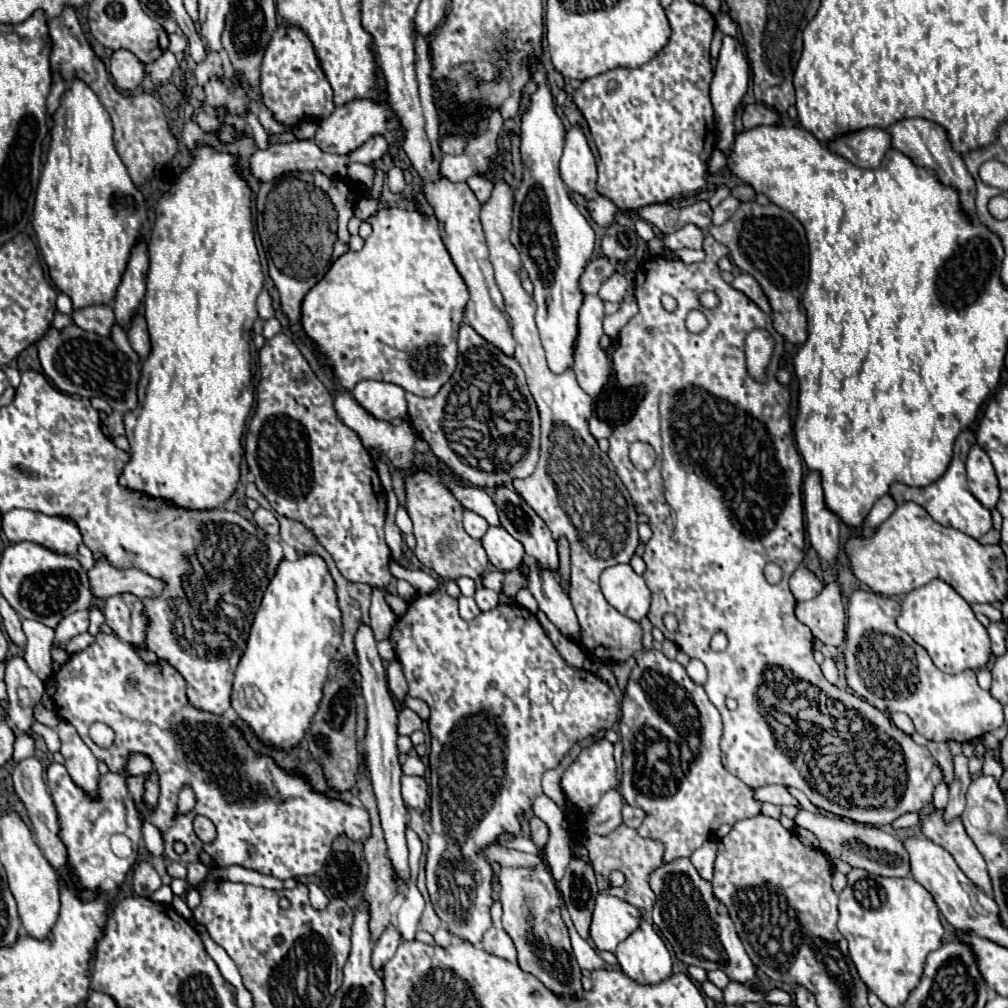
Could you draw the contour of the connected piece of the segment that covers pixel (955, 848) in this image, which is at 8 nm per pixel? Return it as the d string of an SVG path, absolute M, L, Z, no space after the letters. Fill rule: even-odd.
M935 809L921 817L921 833L933 843L947 849L957 861L959 869L987 895L991 895L991 879L987 875L987 865L971 837L967 835L963 821L943 821L943 809Z

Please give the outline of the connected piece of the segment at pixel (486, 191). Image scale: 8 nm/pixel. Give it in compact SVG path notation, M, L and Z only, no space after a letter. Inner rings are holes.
M483 175L469 177L469 179L467 179L467 185L473 189L475 197L477 197L481 203L487 201L487 197L491 197L491 193L493 193L493 181L487 179L487 177L483 177Z

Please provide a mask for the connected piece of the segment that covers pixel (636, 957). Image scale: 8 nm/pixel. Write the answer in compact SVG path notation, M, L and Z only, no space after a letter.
M647 921L619 943L615 957L621 971L641 985L657 985L671 975L671 955Z

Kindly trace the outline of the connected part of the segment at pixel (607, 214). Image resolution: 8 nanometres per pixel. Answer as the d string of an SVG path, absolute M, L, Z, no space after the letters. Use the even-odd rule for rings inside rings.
M579 195L577 201L591 213L591 219L593 219L597 225L601 225L601 227L609 225L609 223L615 219L615 215L617 215L615 203L613 203L613 201L607 201L605 197L597 197L595 201L585 201L585 199Z

